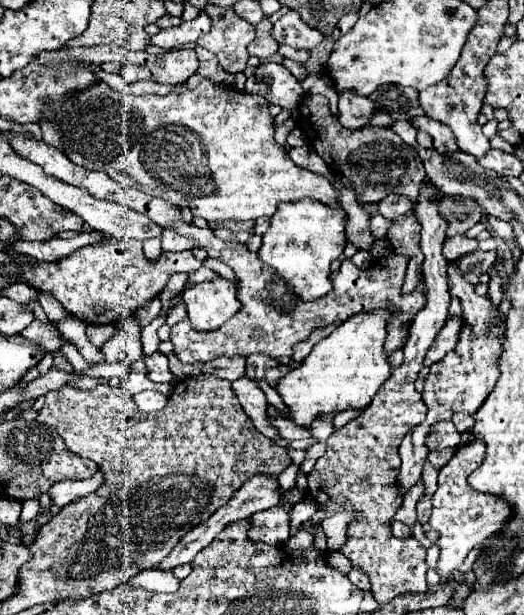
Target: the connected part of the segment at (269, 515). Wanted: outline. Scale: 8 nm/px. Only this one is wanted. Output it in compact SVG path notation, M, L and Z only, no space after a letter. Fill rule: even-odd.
M278 505L260 513L254 513L250 517L250 529L248 539L250 541L262 541L268 545L284 545L290 537L290 513L292 505Z

